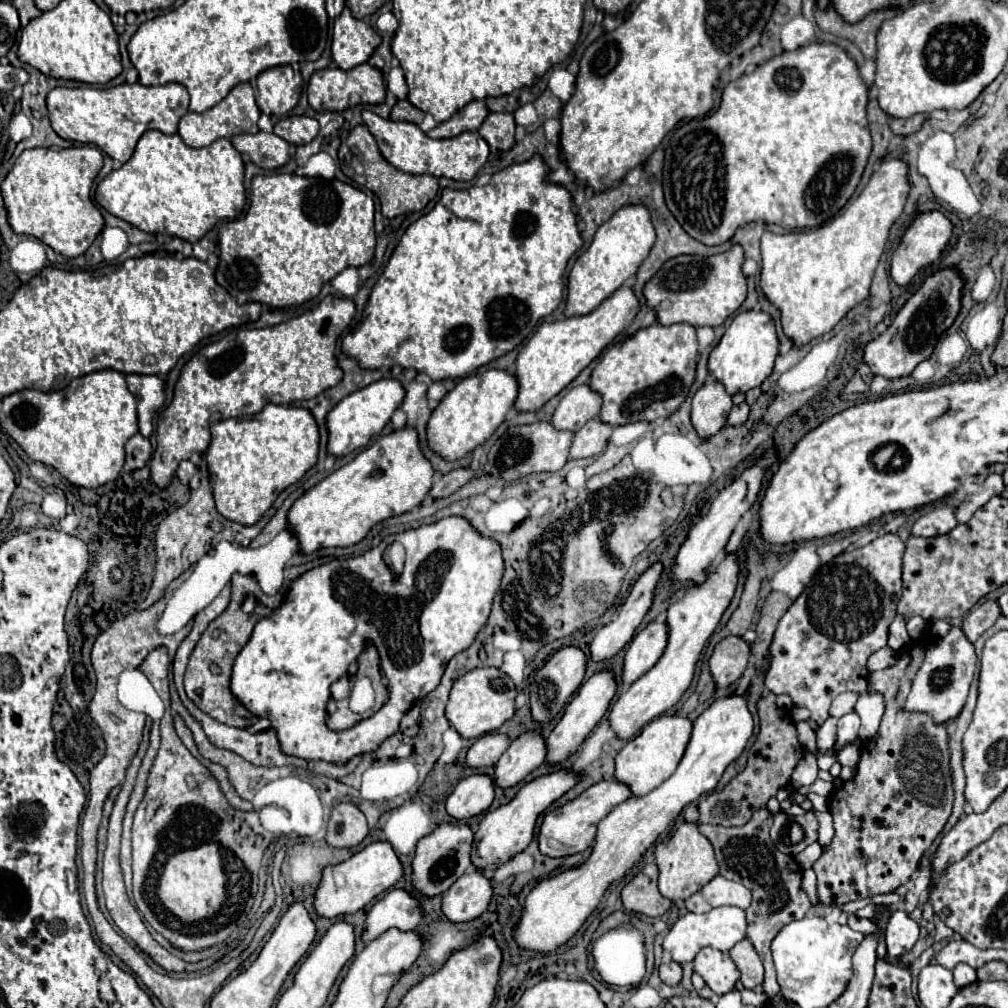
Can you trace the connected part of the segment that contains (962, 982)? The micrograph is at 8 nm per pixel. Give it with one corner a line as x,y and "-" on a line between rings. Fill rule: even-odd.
959,963
953,969
953,975
955,975
955,985
957,987
965,987
967,983
975,983
977,981
977,971
973,967
969,967
967,963

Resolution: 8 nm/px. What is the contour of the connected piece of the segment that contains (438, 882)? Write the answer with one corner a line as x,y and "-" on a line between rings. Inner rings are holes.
465,821
443,823
433,833
423,837
417,843
417,851
415,851
415,859
413,859
413,885
423,895
445,893
471,867
473,837
475,835

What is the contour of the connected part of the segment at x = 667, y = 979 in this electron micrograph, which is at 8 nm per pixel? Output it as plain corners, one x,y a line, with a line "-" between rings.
661,963
659,965
659,977
665,985
675,987
681,981
681,967
677,963

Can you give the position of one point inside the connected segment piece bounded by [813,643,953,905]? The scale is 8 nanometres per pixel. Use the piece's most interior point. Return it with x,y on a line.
886,817

